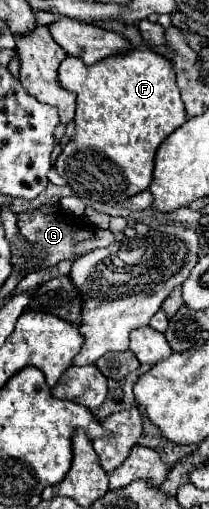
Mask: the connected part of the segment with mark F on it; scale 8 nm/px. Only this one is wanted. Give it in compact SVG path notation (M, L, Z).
M131 48L91 66L67 56L59 66L59 84L77 94L75 136L55 162L73 192L87 202L119 204L147 190L155 150L187 120L171 60L151 48Z

